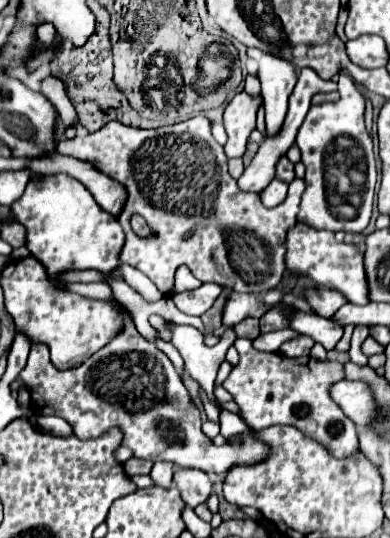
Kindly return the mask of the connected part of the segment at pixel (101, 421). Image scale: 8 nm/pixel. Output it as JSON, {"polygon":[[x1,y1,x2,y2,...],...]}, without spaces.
{"polygon":[[130,320,122,334,112,338,108,346,100,348,82,366,72,370,56,370,50,362,48,348,44,344,32,344,28,364,20,372,20,380,30,388,34,414,38,416,52,414,52,416,64,418,72,426,74,434,82,440,96,438,104,434,108,428,118,426,124,430,124,446,128,446,136,458,146,458,152,462,170,460,176,466,198,468,214,476,214,474,224,474,234,466,254,466,258,462,264,462,270,456,270,448,262,444,262,440,256,438,254,432,244,432,234,442,226,442,224,446,214,446,212,440,206,438,204,432,200,430,200,412,194,406,186,386,182,384,168,356,162,354,146,338,142,338]]}

